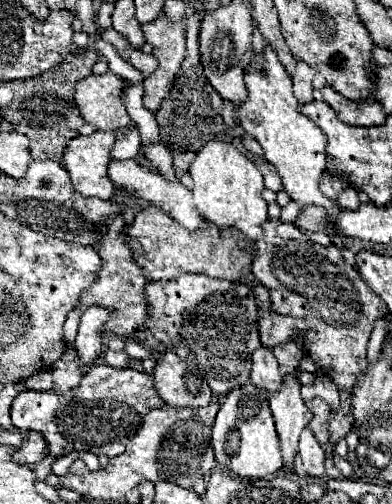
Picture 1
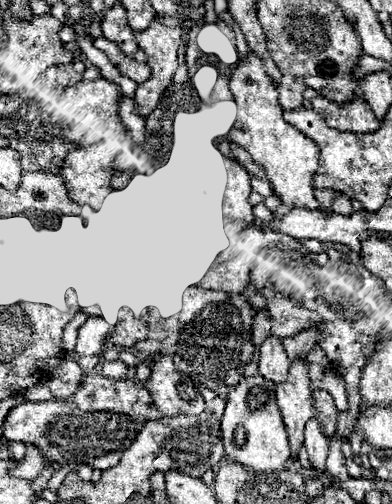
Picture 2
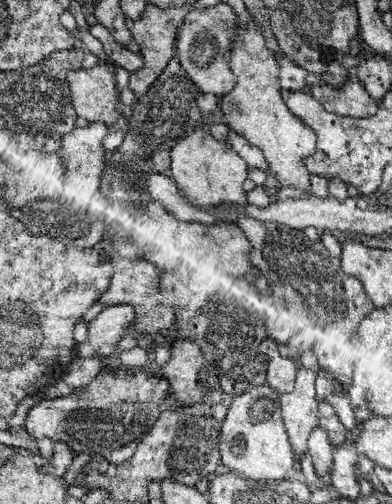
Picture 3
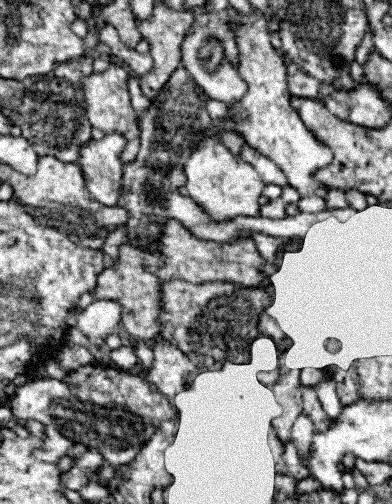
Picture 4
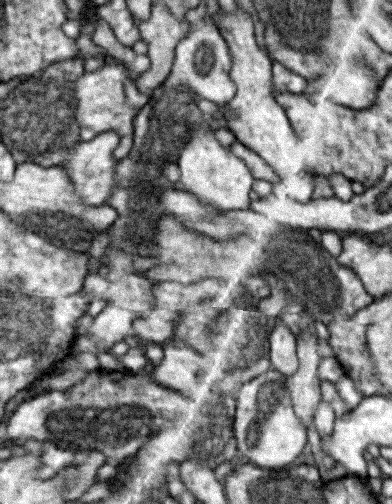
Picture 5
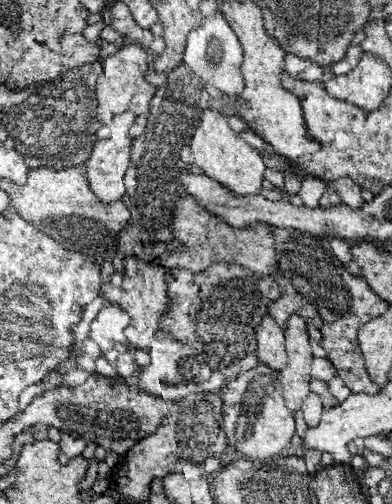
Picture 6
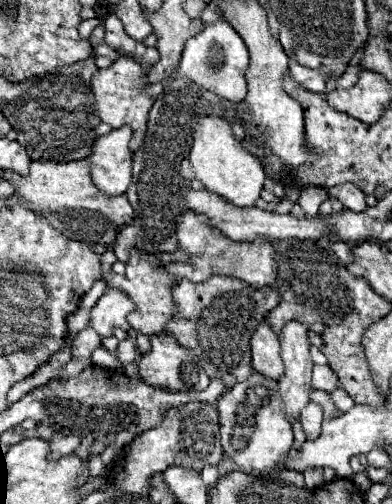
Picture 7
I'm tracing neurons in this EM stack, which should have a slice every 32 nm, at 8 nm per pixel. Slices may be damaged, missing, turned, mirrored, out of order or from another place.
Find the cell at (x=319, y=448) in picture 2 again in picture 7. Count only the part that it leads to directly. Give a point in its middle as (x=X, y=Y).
(x=311, y=417)

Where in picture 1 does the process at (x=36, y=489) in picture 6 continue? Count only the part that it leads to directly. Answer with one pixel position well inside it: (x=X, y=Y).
(x=4, y=493)

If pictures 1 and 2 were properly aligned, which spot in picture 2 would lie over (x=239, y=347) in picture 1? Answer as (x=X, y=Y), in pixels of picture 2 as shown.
(x=232, y=357)

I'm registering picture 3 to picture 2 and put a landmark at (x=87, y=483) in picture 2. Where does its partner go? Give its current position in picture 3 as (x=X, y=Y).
(x=105, y=477)

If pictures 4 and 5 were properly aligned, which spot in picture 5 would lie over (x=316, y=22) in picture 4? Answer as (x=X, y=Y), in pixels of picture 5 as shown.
(x=300, y=19)

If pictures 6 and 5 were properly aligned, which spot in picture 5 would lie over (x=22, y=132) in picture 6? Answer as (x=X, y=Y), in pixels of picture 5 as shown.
(x=8, y=127)

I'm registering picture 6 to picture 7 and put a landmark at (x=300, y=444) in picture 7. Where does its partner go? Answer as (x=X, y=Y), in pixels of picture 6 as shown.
(x=302, y=430)

